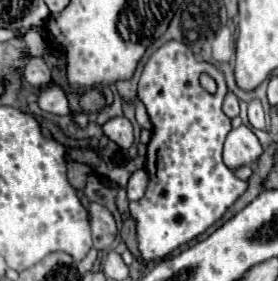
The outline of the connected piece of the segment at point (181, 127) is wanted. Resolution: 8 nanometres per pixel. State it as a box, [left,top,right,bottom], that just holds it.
[130,40,248,264]

